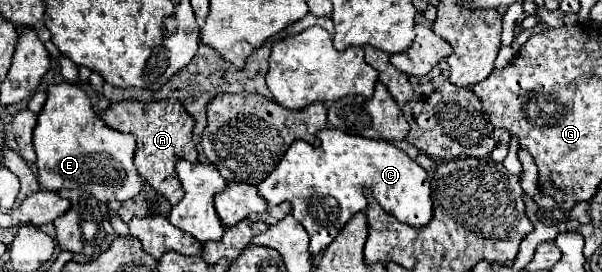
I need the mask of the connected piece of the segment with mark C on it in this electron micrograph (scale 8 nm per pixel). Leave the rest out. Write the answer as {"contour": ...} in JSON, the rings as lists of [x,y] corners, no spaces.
{"contour":[[[333,127],[319,131],[319,139],[321,147],[311,147],[305,141],[293,143],[273,173],[257,185],[261,197],[269,205],[291,201],[293,217],[309,233],[309,251],[313,255],[321,253],[343,229],[343,225],[355,213],[365,209],[367,199],[363,189],[375,191],[379,205],[397,221],[413,227],[429,225],[433,217],[429,175],[401,149],[387,141],[355,137]]]}

